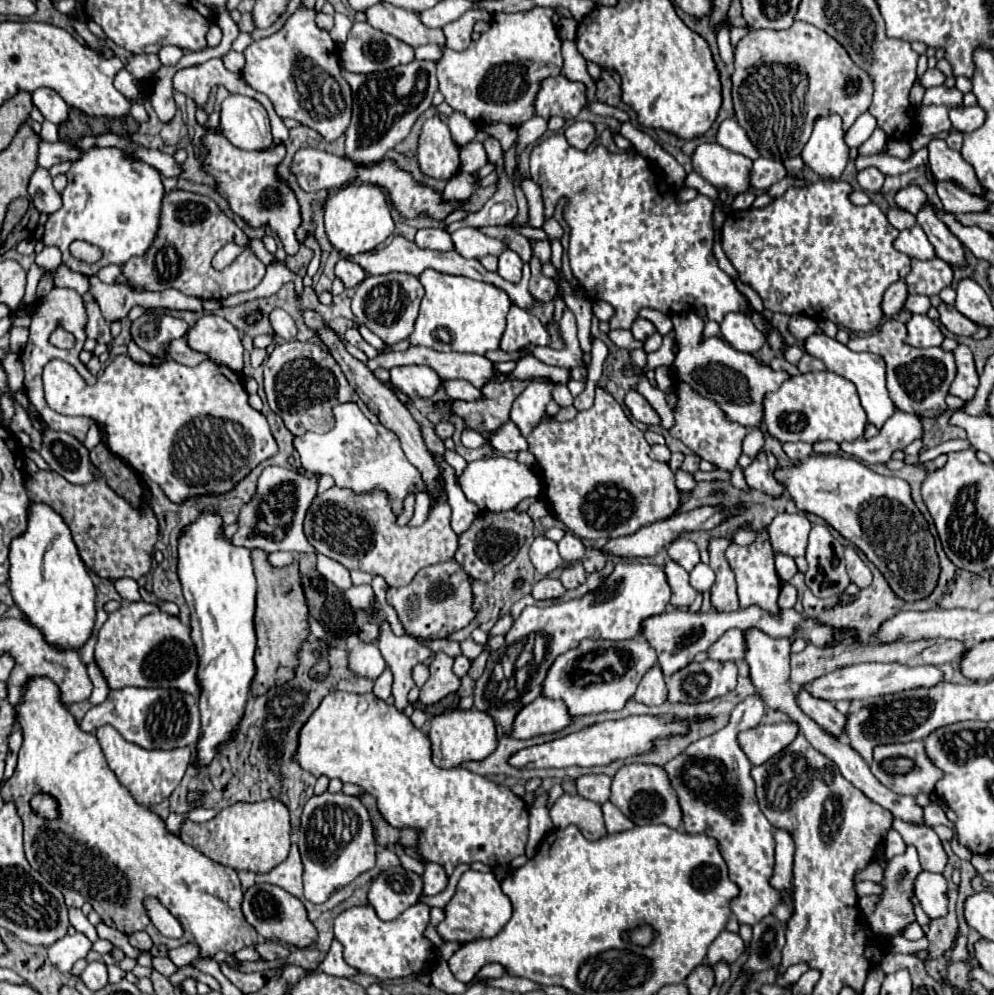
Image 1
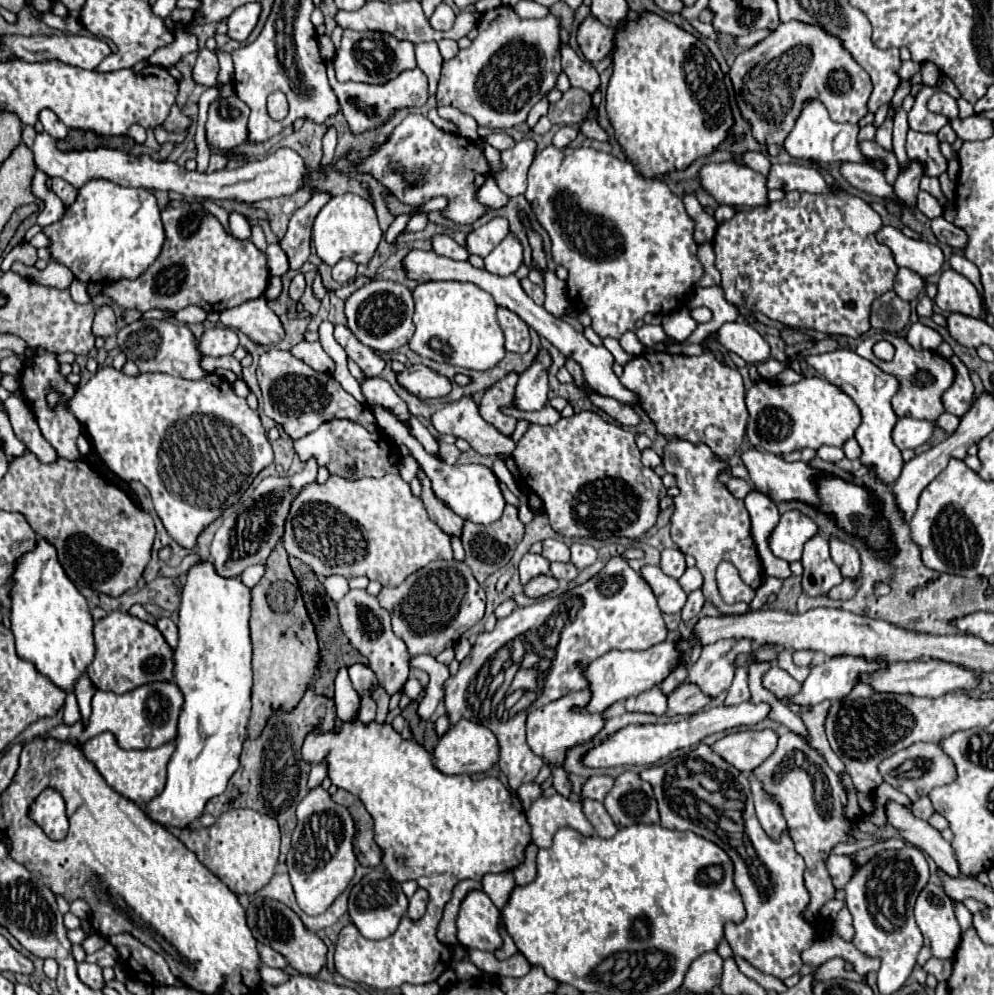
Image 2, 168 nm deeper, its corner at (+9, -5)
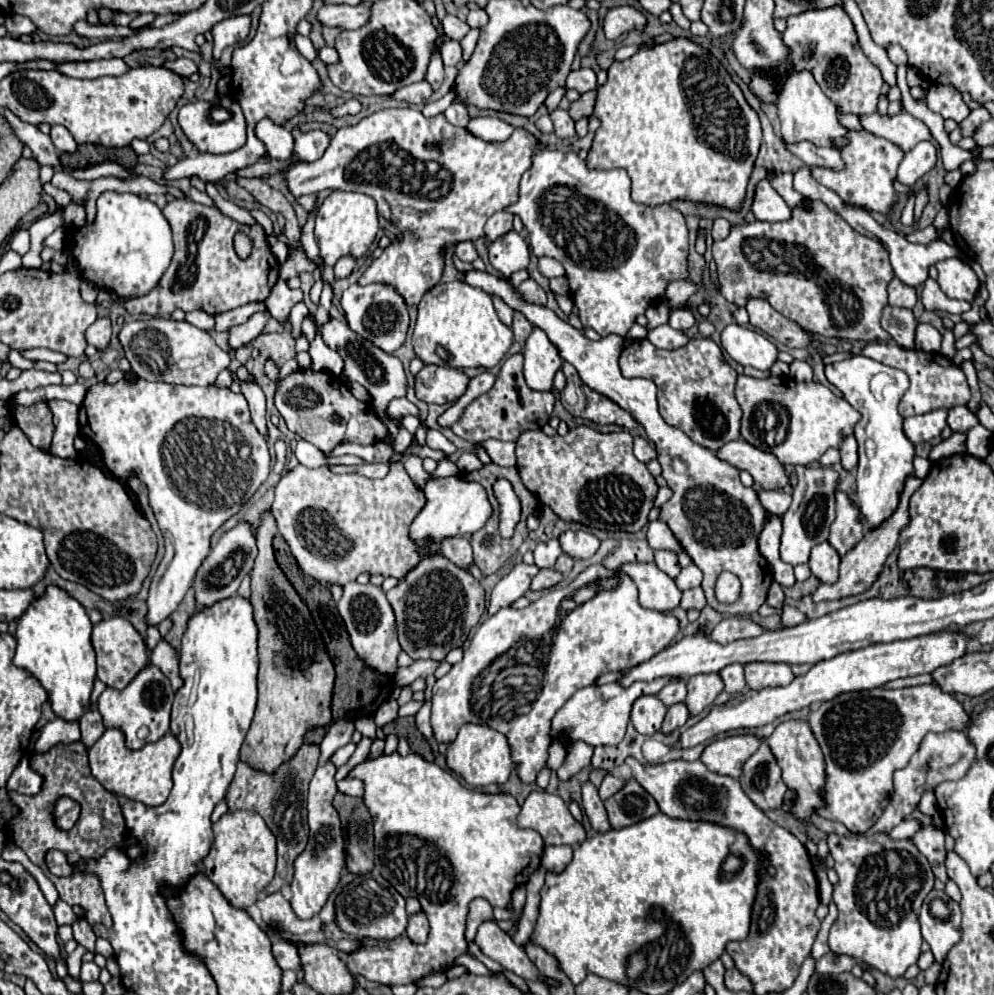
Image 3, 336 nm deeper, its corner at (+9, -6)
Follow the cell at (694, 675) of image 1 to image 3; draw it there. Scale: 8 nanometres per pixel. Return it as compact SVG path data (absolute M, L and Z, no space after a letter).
M674 704L668 708L666 712L666 718L664 718L664 724L662 724L662 734L670 734L674 732L676 728L684 726L688 720L688 712L686 712L686 704Z

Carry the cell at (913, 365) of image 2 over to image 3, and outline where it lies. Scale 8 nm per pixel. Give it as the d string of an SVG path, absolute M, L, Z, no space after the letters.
M870 342L862 354L876 362L886 364L886 366L904 370L910 376L910 388L900 400L900 414L904 418L916 416L916 414L926 414L926 412L932 412L938 408L954 408L954 406L966 404L970 400L970 388L968 388L964 372L960 370L960 366L956 366L942 354L906 350L906 348L898 348L898 344L894 344L894 342Z

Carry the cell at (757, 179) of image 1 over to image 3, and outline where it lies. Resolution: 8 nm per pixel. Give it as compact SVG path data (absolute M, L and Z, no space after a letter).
M864 128L862 130L848 130L846 138L848 138L848 144L838 148L838 152L844 160L844 168L832 170L832 168L816 166L812 168L812 176L852 206L864 208L868 212L880 212L884 216L892 214L892 210L898 202L898 192L894 190L896 170L904 158L904 150L900 146L892 144L890 140L880 138Z

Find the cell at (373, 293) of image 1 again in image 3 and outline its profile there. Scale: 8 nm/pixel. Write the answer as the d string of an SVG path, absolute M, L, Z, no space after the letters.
M352 284L342 292L342 308L348 326L362 338L370 340L374 346L382 348L384 352L392 354L404 344L408 332L408 306L404 304L402 296L394 292L394 288L384 284L368 284L368 286Z

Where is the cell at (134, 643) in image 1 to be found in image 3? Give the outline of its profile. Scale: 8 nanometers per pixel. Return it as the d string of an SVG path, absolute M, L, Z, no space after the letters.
M110 618L102 620L92 630L92 646L98 658L98 678L112 688L122 690L128 682L146 666L146 644L144 638L134 630L134 626L126 618Z

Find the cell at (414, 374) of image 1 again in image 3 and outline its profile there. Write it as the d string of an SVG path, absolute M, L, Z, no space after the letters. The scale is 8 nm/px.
M430 364L416 374L416 396L428 404L454 404L466 392L468 382L462 370Z

